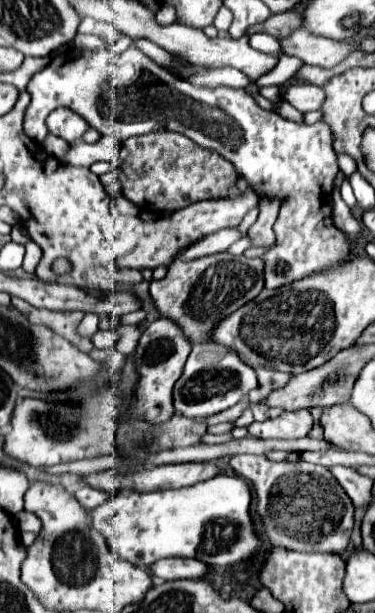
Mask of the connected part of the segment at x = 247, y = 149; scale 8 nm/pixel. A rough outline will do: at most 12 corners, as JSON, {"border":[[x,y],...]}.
{"border":[[135,47],[53,57],[25,135],[73,109],[119,141],[167,129],[281,201],[267,289],[351,257],[329,125],[193,87]]}

